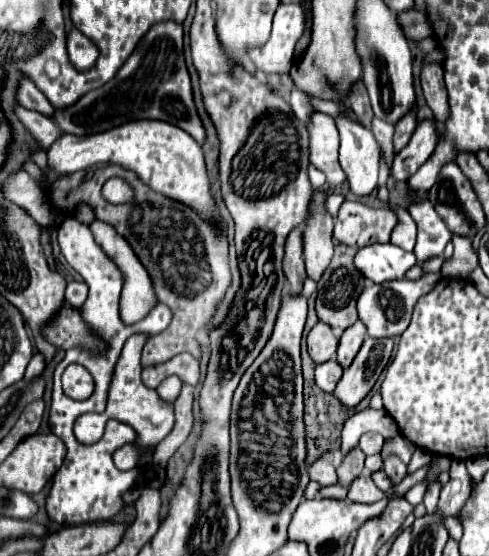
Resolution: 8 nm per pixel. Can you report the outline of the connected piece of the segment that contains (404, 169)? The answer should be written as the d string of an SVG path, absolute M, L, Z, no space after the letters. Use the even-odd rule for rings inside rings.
M430 120L420 122L416 126L416 132L412 134L408 146L394 156L394 162L390 168L390 178L394 182L406 182L432 156L436 142L438 142L436 124Z

